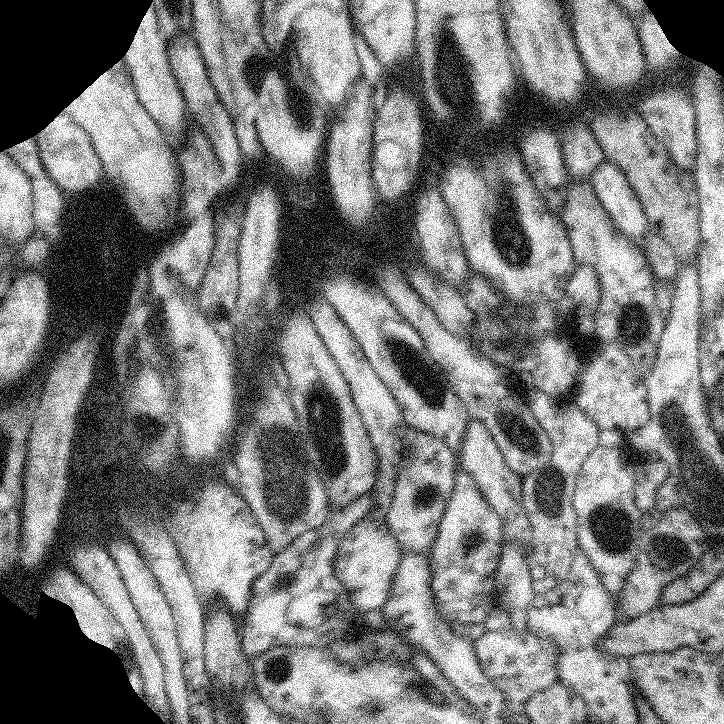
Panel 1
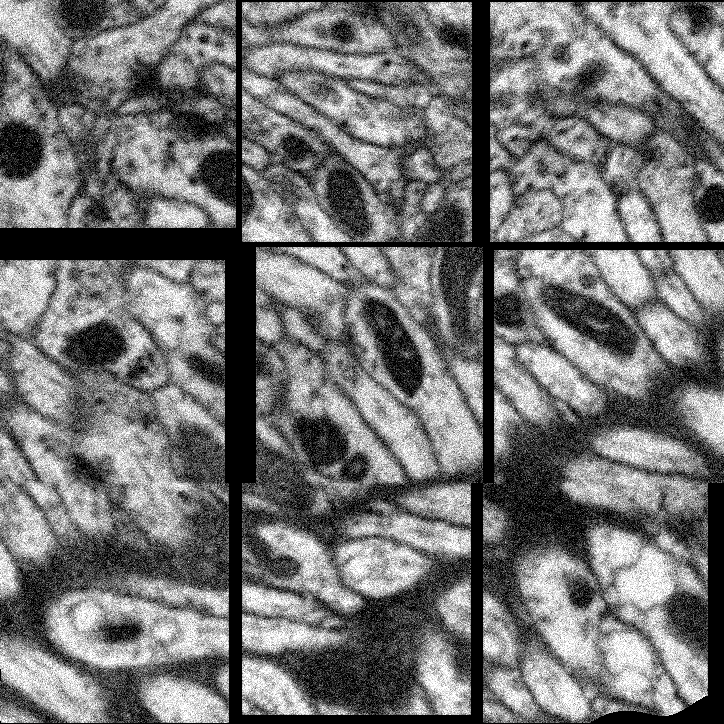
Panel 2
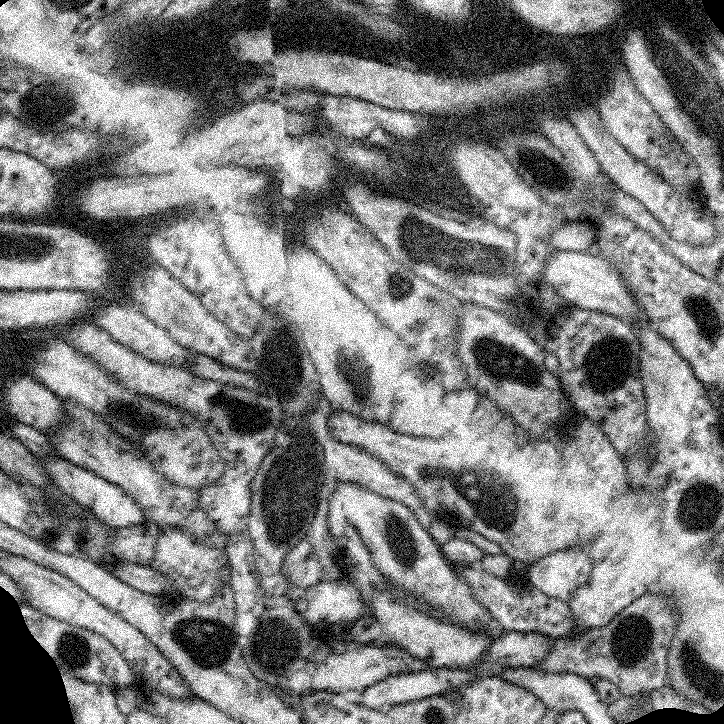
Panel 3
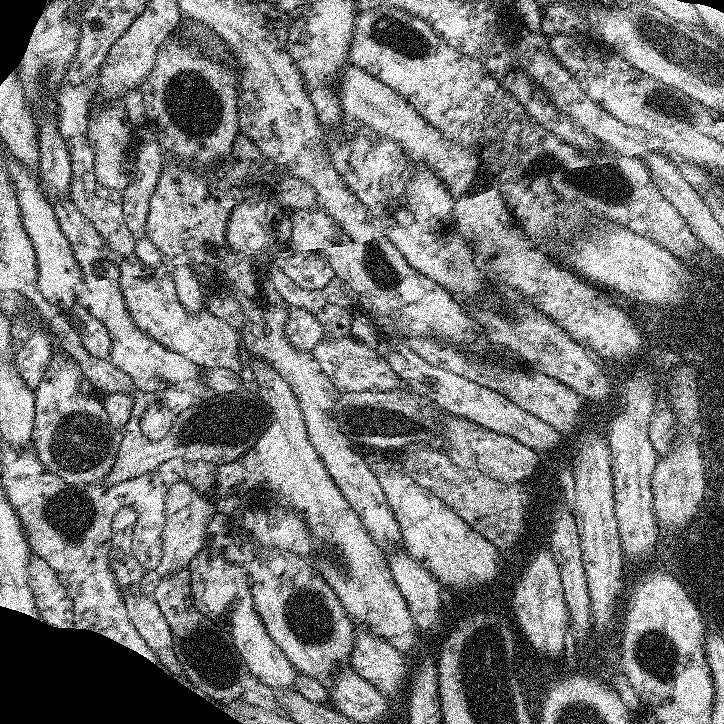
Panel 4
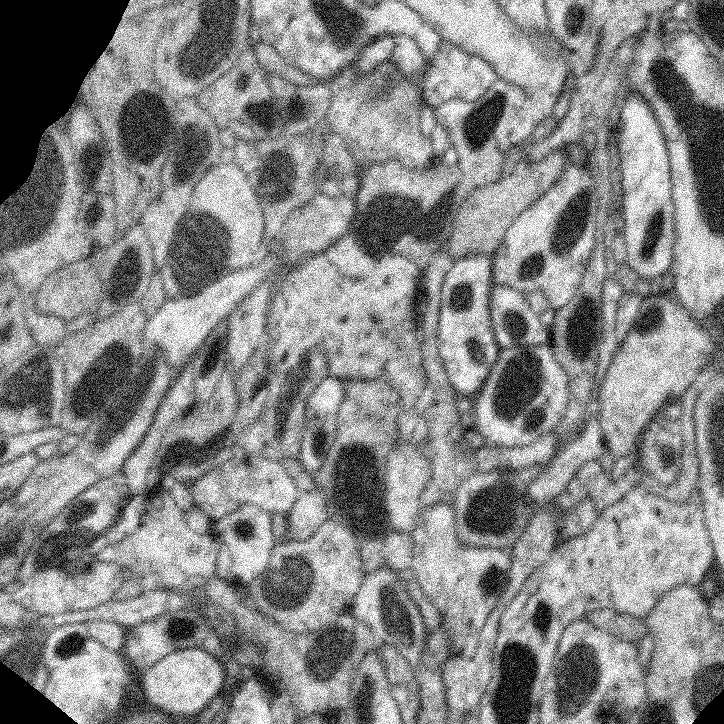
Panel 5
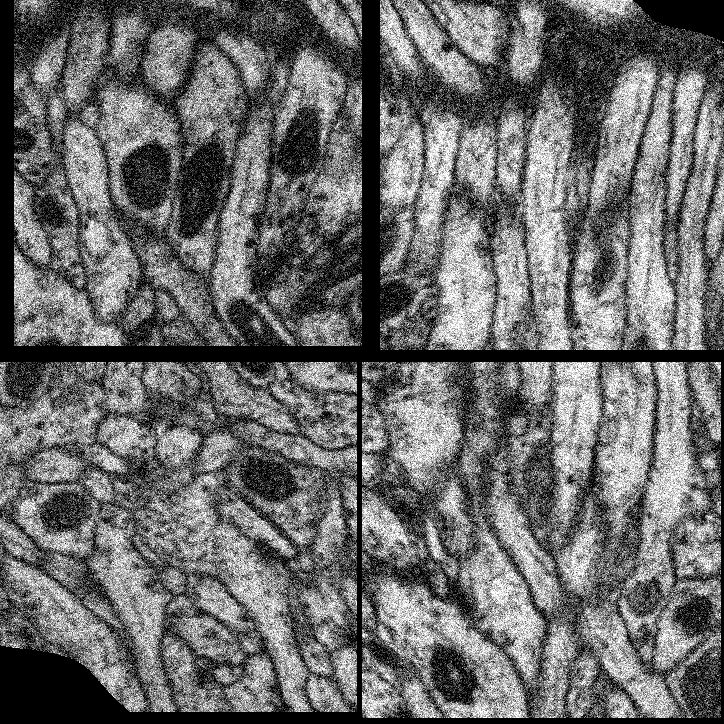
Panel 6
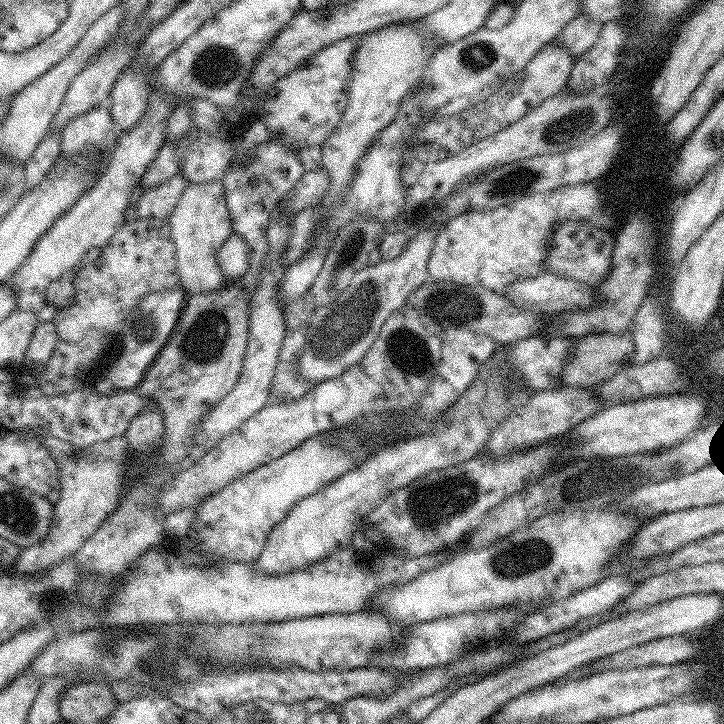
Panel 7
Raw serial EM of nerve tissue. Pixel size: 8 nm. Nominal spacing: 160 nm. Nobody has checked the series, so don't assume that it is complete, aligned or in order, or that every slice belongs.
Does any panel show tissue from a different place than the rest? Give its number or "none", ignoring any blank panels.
5

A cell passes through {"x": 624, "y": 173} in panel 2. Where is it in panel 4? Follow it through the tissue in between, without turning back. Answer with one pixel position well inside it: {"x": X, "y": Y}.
{"x": 209, "y": 657}

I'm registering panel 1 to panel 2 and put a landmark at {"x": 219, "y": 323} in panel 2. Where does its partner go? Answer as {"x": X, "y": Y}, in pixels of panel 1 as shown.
{"x": 384, "y": 497}

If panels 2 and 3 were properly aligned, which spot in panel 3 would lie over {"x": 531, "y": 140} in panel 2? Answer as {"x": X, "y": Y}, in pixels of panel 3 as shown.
{"x": 245, "y": 588}

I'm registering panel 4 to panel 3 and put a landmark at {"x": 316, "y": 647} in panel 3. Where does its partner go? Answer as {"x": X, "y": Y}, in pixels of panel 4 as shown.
{"x": 82, "y": 403}

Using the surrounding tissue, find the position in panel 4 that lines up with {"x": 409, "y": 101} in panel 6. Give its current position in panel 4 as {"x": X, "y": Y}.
{"x": 573, "y": 515}

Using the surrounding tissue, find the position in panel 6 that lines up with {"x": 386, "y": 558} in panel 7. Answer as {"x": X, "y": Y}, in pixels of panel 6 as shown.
{"x": 531, "y": 409}

